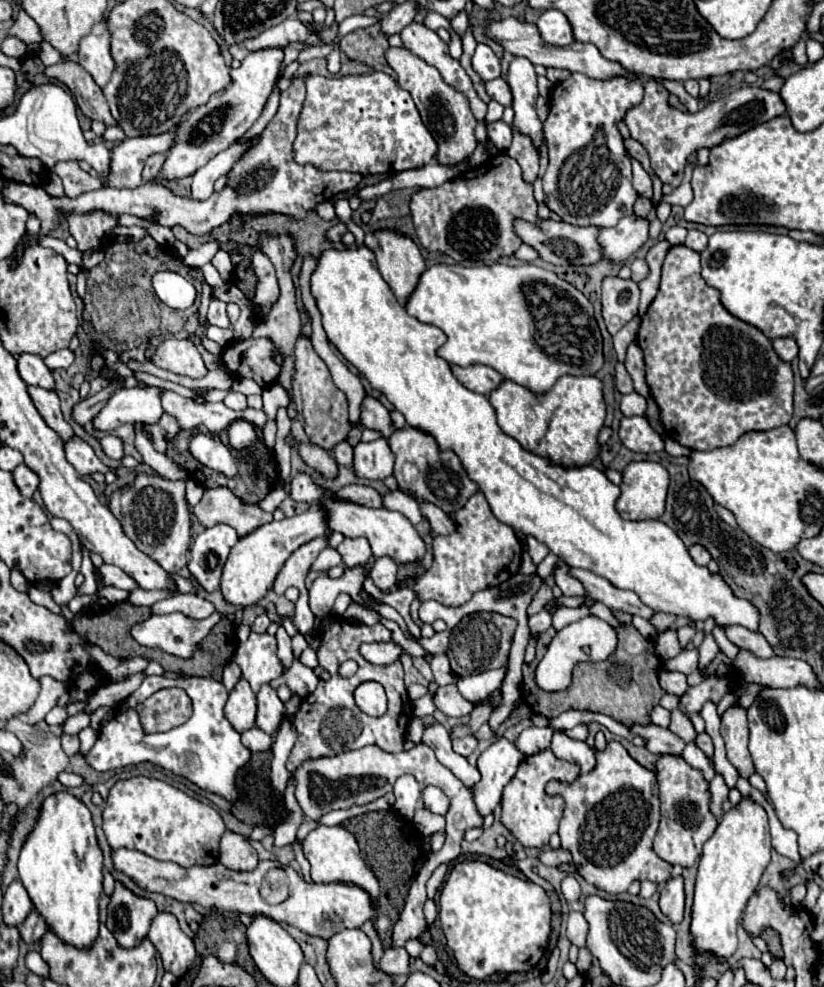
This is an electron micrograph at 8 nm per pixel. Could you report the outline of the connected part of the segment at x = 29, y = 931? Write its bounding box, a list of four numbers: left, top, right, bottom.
[21,911,47,945]

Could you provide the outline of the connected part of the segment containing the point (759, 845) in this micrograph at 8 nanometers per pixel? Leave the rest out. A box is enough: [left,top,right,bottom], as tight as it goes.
[689,799,771,961]

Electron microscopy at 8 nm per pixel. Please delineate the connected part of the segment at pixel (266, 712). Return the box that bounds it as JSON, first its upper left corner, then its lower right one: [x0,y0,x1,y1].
[255,685,285,735]

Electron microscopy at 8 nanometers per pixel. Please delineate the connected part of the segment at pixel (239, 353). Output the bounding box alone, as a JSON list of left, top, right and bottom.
[221,339,279,387]

